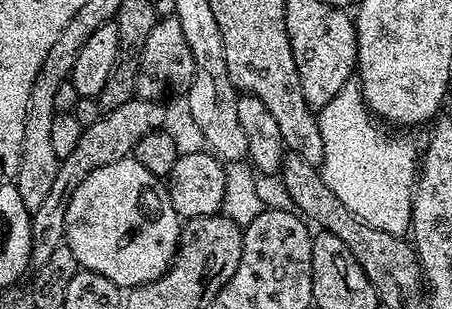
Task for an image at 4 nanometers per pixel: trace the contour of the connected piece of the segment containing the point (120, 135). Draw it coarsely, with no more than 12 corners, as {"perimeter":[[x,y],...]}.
{"perimeter":[[162,101],[105,110],[30,214],[31,266],[63,245],[72,191],[167,124]]}

